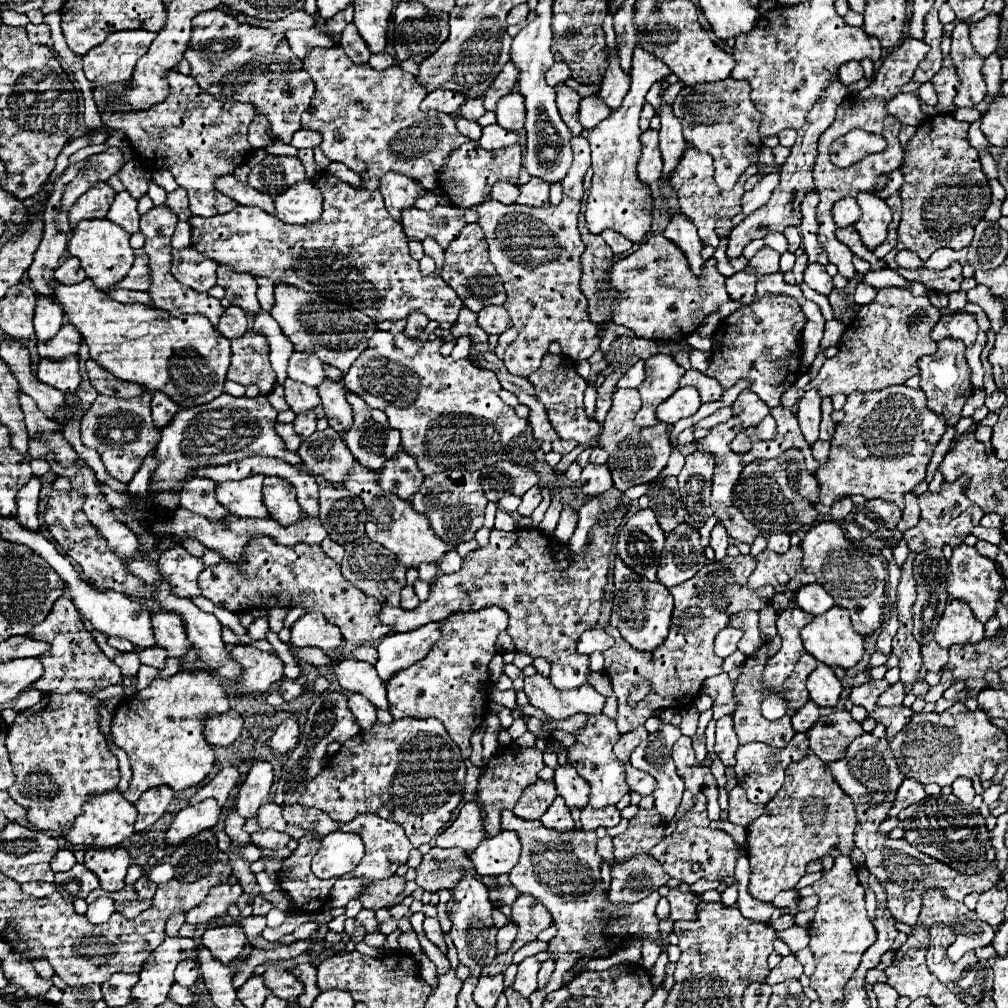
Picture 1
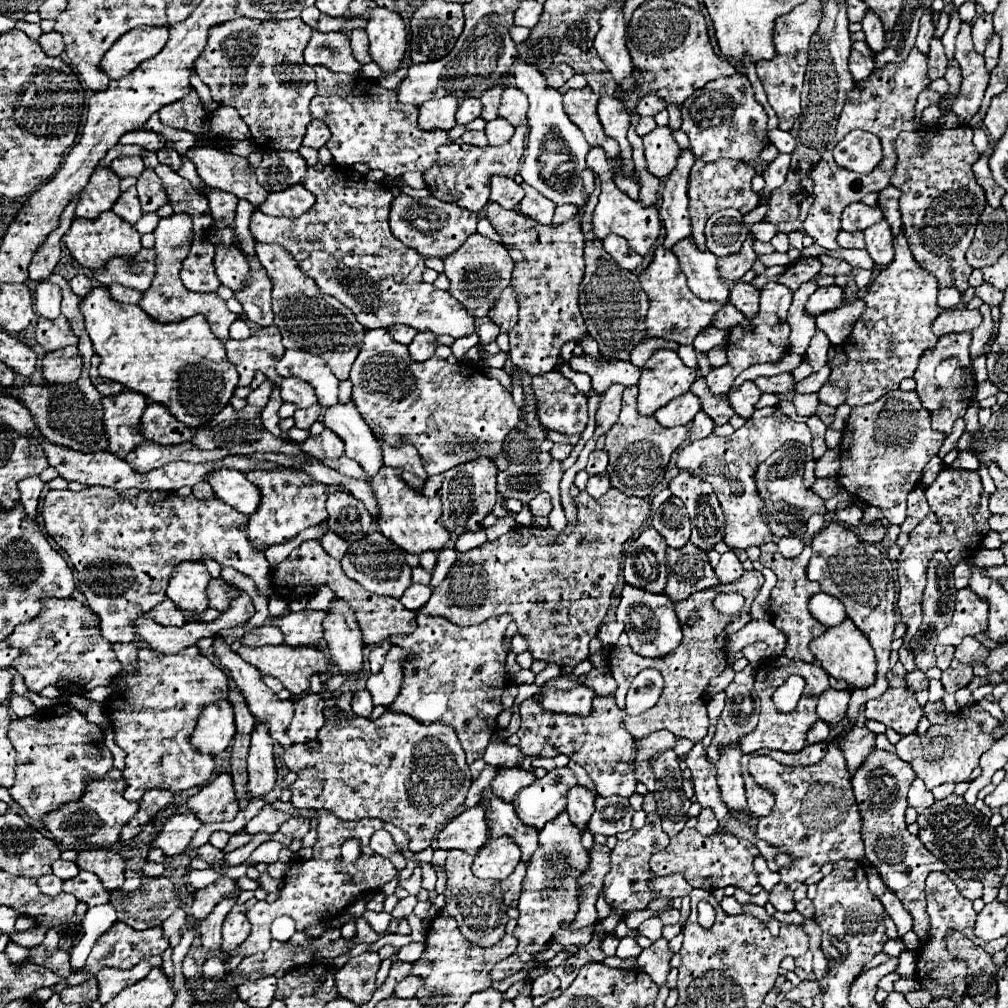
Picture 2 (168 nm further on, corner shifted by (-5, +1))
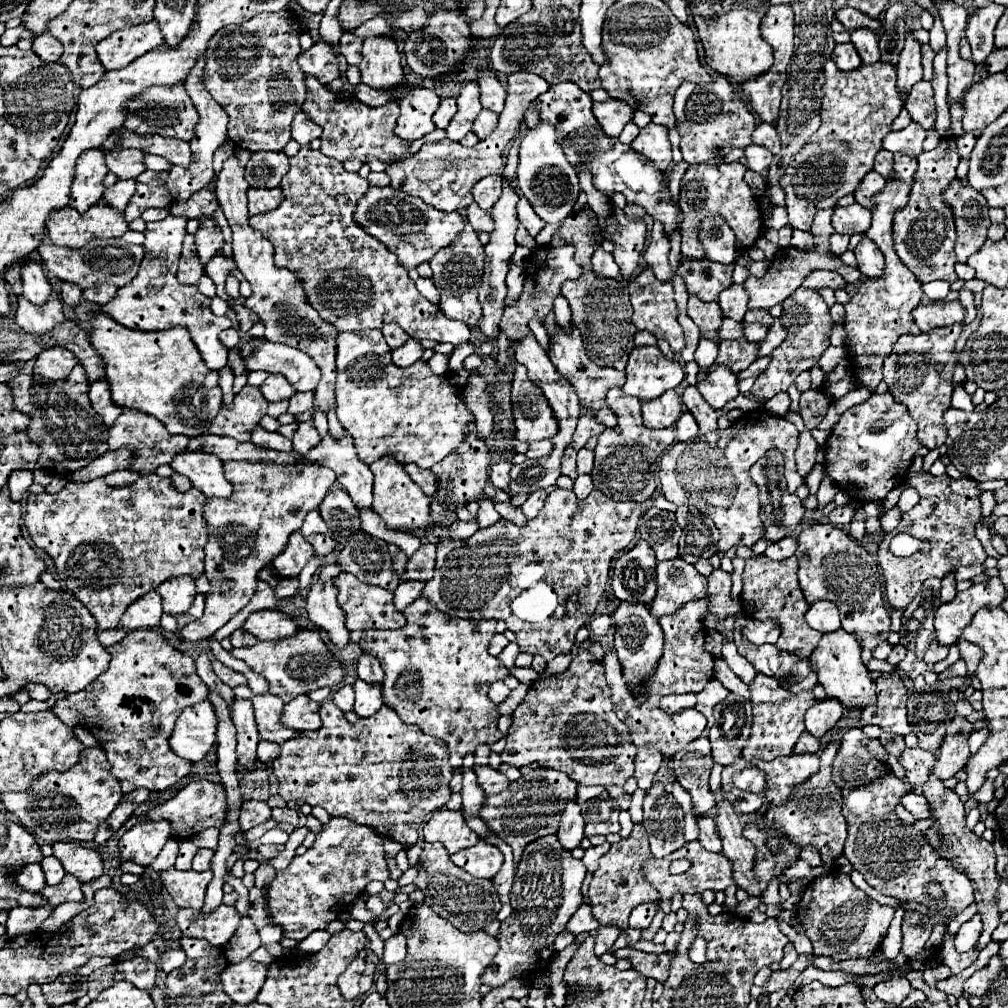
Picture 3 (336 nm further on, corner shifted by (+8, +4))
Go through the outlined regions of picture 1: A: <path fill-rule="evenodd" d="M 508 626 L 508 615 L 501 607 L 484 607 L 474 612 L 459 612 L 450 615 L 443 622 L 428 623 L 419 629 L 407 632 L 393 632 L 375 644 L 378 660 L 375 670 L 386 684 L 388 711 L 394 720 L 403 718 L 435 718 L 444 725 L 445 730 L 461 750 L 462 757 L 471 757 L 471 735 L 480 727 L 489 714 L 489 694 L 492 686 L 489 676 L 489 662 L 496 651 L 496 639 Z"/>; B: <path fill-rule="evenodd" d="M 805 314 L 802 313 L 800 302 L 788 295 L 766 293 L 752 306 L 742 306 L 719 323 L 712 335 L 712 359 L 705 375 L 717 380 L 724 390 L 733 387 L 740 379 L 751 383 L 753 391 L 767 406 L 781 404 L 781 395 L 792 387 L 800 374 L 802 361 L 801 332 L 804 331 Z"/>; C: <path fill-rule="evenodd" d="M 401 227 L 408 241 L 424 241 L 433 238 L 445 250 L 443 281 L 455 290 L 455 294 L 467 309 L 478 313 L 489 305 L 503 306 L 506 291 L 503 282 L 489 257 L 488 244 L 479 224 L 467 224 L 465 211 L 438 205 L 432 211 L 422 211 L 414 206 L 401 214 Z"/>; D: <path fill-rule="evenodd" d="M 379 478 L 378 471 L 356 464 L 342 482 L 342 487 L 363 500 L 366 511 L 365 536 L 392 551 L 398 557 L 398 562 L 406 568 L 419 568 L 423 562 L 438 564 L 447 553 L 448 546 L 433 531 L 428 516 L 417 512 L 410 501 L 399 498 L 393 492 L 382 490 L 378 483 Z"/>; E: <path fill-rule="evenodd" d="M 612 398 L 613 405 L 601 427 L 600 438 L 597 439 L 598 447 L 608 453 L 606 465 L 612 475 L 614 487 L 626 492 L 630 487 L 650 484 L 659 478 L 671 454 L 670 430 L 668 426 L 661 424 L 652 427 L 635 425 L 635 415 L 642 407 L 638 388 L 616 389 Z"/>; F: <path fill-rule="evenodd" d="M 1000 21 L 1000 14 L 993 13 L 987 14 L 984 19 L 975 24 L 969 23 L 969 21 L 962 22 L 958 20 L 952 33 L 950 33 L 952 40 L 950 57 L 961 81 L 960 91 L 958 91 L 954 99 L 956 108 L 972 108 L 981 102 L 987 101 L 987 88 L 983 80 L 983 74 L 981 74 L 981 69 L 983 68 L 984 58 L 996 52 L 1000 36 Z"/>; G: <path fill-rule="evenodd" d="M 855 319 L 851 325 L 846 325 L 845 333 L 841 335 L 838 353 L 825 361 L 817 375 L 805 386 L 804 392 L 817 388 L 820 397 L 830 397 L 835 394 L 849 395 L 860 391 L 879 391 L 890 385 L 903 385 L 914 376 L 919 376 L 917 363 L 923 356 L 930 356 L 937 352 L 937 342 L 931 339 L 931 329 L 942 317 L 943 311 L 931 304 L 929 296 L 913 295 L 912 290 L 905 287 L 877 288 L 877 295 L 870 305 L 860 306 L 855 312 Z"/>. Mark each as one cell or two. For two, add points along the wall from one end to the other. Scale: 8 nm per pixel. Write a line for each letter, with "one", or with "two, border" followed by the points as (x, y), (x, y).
A: two, border (439, 622), (441, 634), (428, 653), (417, 662), (399, 670), (387, 684)
B: one
C: two, border (468, 224), (456, 235), (446, 247), (446, 250)
D: one
E: one
F: two, border (969, 23), (967, 26), (970, 45), (984, 57)
G: one

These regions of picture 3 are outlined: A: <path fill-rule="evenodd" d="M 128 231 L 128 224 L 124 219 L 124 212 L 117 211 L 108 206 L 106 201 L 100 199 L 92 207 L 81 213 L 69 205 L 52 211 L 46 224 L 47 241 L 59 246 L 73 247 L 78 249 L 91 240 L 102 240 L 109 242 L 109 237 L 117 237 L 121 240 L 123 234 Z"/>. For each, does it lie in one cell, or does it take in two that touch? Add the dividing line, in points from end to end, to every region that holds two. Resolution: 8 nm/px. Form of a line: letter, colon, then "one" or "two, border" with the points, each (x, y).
A: one

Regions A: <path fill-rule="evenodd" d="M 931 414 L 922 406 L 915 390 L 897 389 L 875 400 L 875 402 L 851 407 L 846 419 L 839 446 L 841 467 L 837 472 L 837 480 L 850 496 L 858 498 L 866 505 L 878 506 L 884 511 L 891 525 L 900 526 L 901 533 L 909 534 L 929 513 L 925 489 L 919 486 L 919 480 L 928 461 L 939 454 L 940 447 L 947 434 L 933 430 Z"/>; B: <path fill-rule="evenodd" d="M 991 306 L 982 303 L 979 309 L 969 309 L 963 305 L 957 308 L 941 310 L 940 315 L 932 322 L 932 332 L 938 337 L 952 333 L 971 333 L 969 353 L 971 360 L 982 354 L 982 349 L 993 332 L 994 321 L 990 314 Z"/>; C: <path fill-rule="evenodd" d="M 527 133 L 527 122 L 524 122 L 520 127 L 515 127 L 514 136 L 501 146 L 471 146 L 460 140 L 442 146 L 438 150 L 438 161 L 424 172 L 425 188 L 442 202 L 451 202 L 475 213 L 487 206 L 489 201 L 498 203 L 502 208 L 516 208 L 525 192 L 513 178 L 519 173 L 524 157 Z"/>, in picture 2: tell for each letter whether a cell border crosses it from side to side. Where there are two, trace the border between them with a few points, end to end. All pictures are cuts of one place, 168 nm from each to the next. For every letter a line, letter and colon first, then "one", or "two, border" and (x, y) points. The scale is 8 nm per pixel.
A: two, border (918, 486), (906, 497), (906, 517), (900, 525)
B: two, border (979, 309), (978, 311), (982, 318), (981, 323), (970, 332)
C: two, border (512, 179), (508, 176), (495, 174), (490, 179), (489, 200)

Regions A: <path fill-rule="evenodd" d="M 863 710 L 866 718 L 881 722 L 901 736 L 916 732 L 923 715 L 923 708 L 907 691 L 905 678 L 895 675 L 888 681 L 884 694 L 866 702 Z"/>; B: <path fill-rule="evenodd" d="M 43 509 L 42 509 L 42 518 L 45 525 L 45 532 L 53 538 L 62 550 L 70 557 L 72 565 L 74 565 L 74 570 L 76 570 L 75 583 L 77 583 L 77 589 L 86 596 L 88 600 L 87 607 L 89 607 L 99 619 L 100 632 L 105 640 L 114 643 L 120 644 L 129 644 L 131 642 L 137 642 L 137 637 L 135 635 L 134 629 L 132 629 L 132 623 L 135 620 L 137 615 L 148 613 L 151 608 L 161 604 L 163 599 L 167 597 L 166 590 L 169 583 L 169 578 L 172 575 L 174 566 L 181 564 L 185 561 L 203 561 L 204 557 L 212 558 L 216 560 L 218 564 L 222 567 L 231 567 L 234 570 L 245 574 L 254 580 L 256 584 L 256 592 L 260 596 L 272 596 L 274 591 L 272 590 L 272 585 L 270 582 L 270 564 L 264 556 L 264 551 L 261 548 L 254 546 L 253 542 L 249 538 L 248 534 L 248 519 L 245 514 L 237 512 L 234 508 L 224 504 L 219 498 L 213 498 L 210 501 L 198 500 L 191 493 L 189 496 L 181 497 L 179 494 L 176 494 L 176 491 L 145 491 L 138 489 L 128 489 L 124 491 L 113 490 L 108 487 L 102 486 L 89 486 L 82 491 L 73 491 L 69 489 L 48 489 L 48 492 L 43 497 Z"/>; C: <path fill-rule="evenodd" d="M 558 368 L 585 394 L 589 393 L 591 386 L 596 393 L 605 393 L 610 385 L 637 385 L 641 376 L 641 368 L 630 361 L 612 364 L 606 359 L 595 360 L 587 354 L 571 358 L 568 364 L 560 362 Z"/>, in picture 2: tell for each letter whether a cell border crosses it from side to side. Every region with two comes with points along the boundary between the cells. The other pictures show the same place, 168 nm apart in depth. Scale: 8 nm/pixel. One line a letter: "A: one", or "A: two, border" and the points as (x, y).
A: one
B: one
C: two, border (568, 364), (576, 371), (584, 372), (590, 378), (591, 385)

